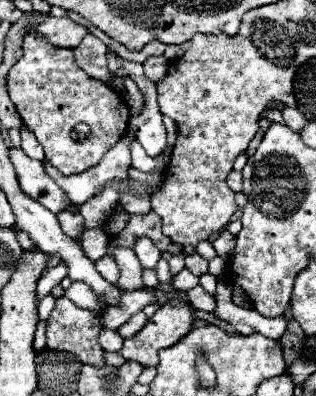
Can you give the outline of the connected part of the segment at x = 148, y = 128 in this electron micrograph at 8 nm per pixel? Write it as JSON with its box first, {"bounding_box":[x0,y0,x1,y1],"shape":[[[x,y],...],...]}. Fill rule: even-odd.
{"bounding_box":[125,61,165,157],"shape":[[[127,61],[125,71],[129,73],[129,77],[137,83],[137,87],[141,89],[143,97],[145,97],[145,107],[139,115],[133,115],[129,119],[129,127],[135,133],[137,141],[143,145],[143,149],[147,151],[147,155],[157,157],[163,149],[165,149],[165,125],[161,121],[161,111],[157,107],[157,91],[155,91],[155,83],[149,81],[143,73],[143,65],[141,63],[133,63]]]}

